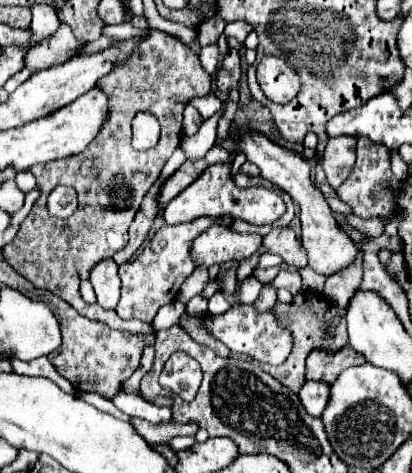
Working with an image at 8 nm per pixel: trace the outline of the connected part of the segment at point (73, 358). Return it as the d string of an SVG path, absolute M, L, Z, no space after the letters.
M57 299L57 321L61 327L63 343L59 349L55 349L51 355L48 355L49 361L55 365L59 375L63 375L67 381L73 383L77 391L91 391L99 393L107 399L113 399L113 395L121 389L121 383L131 377L131 373L139 367L139 359L143 353L143 347L153 343L153 335L133 335L125 331L115 331L99 321L87 321L87 317L79 315L71 305L65 303L63 313L61 313L63 303Z

